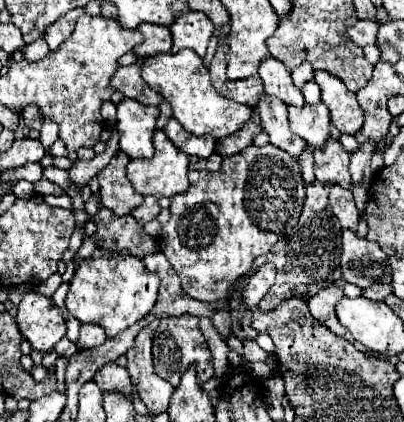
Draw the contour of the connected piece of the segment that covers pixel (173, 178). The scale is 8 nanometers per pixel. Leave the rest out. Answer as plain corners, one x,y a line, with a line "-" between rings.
155,130
153,146
155,146
155,156
151,160
129,160
129,164
127,164
127,178
131,180
133,188
143,196
155,196
155,198
161,198
161,196
171,198
175,194
185,192
189,188
187,154
181,154
181,150
177,150
173,146
173,142
169,142
169,138
165,138
163,130

